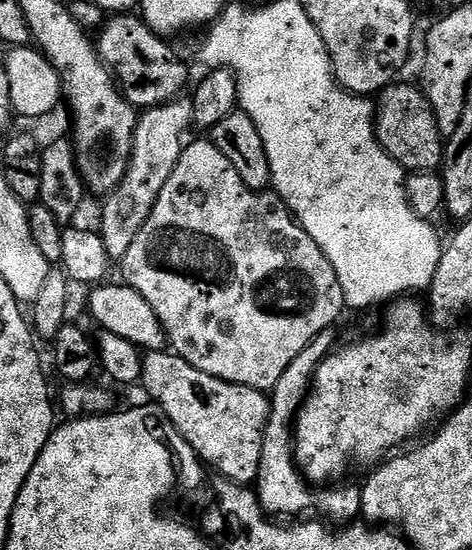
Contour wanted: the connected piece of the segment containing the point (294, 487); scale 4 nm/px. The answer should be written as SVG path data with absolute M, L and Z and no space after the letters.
M325 329L320 335L316 335L316 339L312 339L312 343L308 343L308 347L304 347L304 351L300 351L300 355L292 359L292 363L288 363L284 375L280 375L269 394L270 418L264 431L264 443L260 443L260 467L256 471L256 479L252 486L260 507L267 515L314 515L319 509L322 513L331 513L338 520L335 522L350 523L362 512L362 490L357 484L334 483L329 487L315 487L303 477L301 469L294 461L294 423L320 363L335 348L334 335L334 329Z

